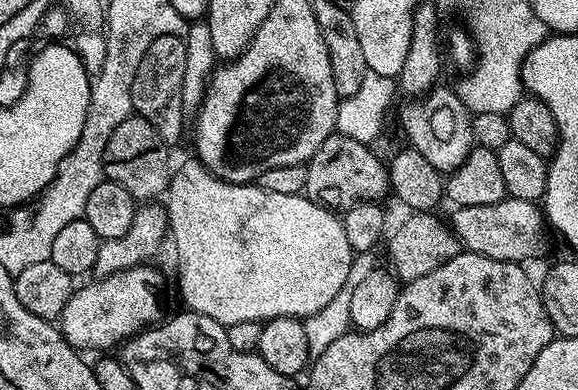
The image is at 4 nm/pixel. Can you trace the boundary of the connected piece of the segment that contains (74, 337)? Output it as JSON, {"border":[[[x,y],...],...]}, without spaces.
{"border":[[[133,267],[121,273],[104,275],[89,286],[80,285],[64,306],[59,319],[60,332],[69,345],[77,350],[85,348],[105,352],[107,348],[118,347],[143,327],[156,323],[160,319],[159,304],[153,300],[149,288],[156,282],[157,274],[149,268]]]}

